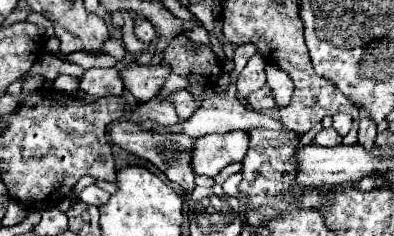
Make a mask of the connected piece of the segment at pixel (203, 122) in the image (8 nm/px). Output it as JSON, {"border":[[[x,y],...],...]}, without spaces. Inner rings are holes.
{"border":[[[233,87],[227,89],[227,95],[217,95],[213,93],[211,97],[205,99],[205,103],[193,113],[191,119],[183,121],[183,123],[177,123],[173,127],[161,127],[157,125],[155,131],[161,131],[161,133],[185,133],[193,139],[197,137],[203,137],[203,135],[209,135],[209,133],[231,133],[231,131],[249,131],[251,127],[265,127],[265,129],[285,129],[281,121],[277,119],[271,119],[267,113],[257,113],[253,109],[247,109],[235,95],[233,95]]]}

